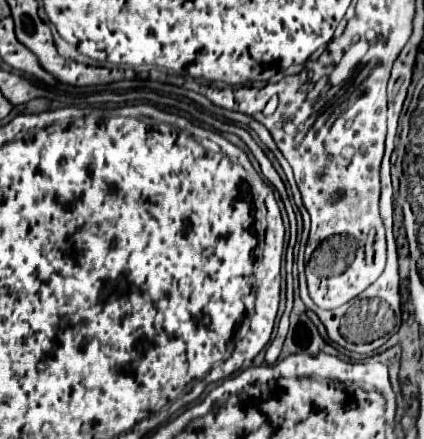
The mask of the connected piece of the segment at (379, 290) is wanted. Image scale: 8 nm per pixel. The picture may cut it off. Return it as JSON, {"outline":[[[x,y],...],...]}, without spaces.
{"outline":[[[390,155],[384,157],[384,163],[382,163],[382,197],[380,197],[380,213],[382,213],[382,219],[384,219],[384,225],[386,225],[386,233],[388,233],[388,263],[386,263],[386,269],[382,273],[382,277],[370,285],[358,299],[338,307],[338,309],[332,309],[332,311],[324,311],[324,309],[314,309],[320,317],[320,321],[324,323],[326,331],[328,331],[328,337],[348,349],[348,351],[354,351],[354,353],[372,353],[376,351],[378,347],[382,347],[390,337],[392,333],[398,331],[400,323],[402,323],[402,309],[400,309],[400,275],[398,275],[398,253],[396,253],[396,241],[394,241],[394,235],[392,235],[392,213],[394,213],[394,207],[392,207],[392,181],[390,181]]]}

